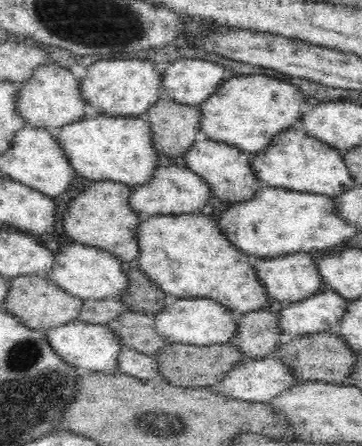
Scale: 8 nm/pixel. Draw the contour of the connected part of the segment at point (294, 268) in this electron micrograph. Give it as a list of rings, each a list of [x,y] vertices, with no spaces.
[[[294,252],[262,259],[254,270],[267,296],[282,304],[304,300],[324,289],[311,253]]]

